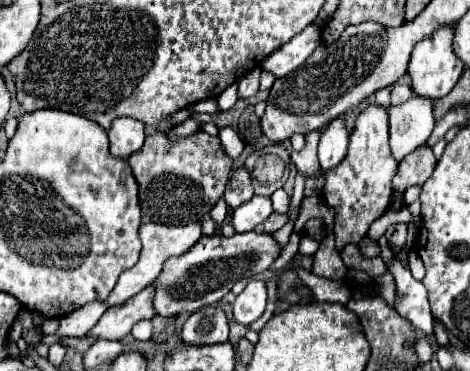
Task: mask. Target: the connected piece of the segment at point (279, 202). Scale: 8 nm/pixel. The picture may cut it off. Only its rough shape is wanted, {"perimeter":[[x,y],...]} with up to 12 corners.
{"perimeter":[[283,189],[271,195],[273,209],[277,213],[287,213],[289,195]]}

